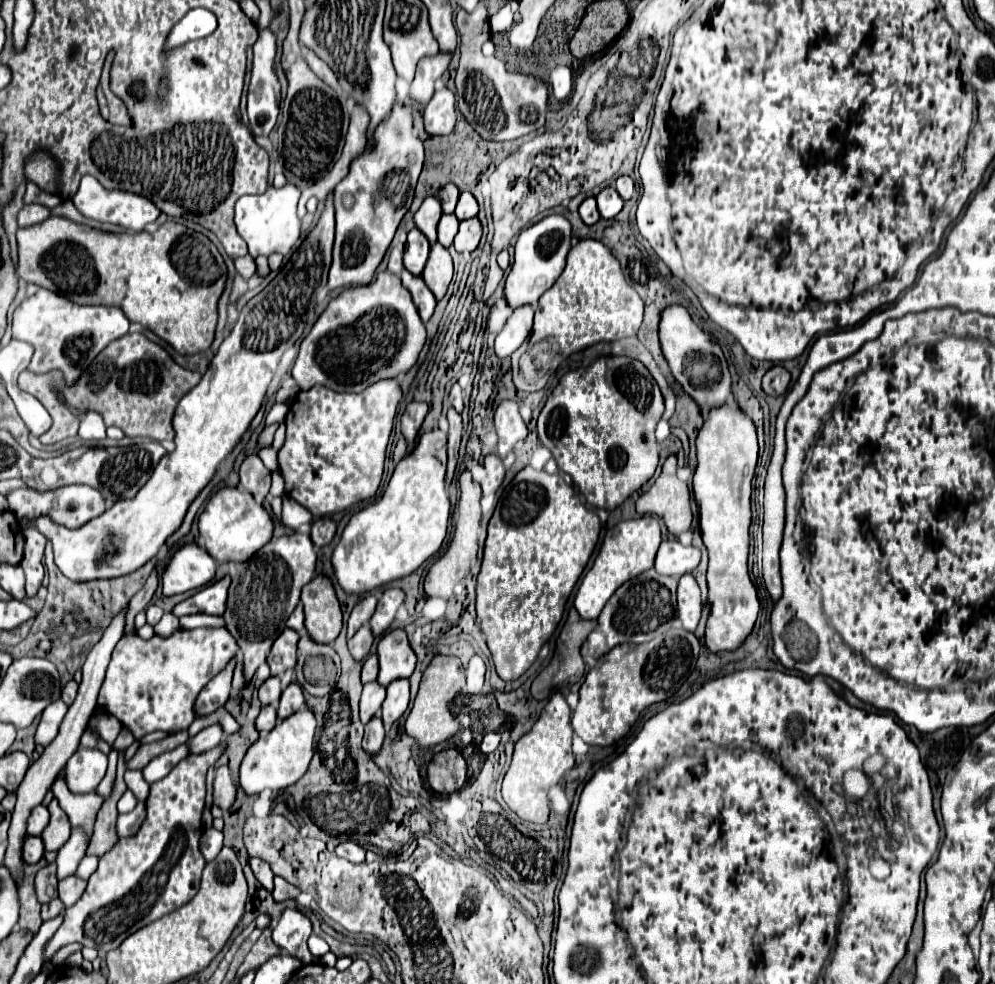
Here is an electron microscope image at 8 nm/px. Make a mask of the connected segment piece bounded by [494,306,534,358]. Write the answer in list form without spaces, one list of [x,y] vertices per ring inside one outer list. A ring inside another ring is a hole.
[[[530,306],[514,310],[514,314],[508,318],[502,332],[496,336],[494,350],[498,358],[512,356],[512,352],[516,352],[528,340],[532,330],[532,316],[534,316],[534,310]]]

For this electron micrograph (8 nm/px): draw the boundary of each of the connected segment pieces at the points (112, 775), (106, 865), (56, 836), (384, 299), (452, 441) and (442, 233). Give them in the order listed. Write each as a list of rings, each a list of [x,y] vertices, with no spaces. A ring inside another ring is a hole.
[[[112,750],[108,754],[108,772],[104,776],[104,780],[100,782],[100,786],[96,788],[96,794],[102,796],[104,800],[108,800],[112,796],[112,790],[114,790],[114,780],[116,780],[116,760],[118,760],[118,752]]]
[[[222,746],[202,754],[190,754],[174,768],[174,772],[170,772],[170,776],[150,786],[146,820],[134,836],[118,838],[118,842],[100,856],[98,870],[90,876],[82,898],[74,906],[66,908],[62,928],[58,928],[50,946],[46,946],[46,960],[70,942],[96,948],[100,954],[110,952],[142,926],[194,898],[206,866],[198,848],[202,834],[206,772],[220,754]]]
[[[52,800],[48,808],[50,808],[50,824],[46,832],[42,832],[42,840],[44,840],[46,850],[58,850],[70,838],[72,826],[70,826],[66,812],[62,812],[62,808],[58,806],[58,800]]]
[[[378,272],[370,284],[348,286],[336,298],[332,298],[326,310],[320,314],[310,334],[300,344],[300,354],[292,368],[292,378],[300,390],[312,388],[314,384],[332,388],[334,392],[362,392],[370,384],[382,378],[396,378],[408,372],[426,342],[426,328],[410,300],[410,292],[402,286],[402,280],[392,272]]]
[[[451,407],[447,412],[449,422],[449,432],[447,439],[447,470],[445,477],[445,485],[448,488],[455,476],[456,462],[459,462],[459,448],[463,434],[462,417],[456,410]]]
[[[442,214],[440,224],[438,224],[438,242],[448,248],[454,242],[454,236],[458,232],[458,224],[460,220],[456,218],[456,214]]]

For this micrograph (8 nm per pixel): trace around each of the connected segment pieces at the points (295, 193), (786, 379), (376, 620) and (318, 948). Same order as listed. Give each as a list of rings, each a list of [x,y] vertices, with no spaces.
[[[286,182],[282,188],[268,186],[260,196],[242,196],[236,202],[236,228],[248,244],[248,252],[256,256],[270,256],[274,252],[288,254],[300,238],[300,218],[296,214],[296,204],[300,198],[300,188]]]
[[[772,366],[762,378],[762,388],[770,396],[784,394],[788,384],[790,384],[790,372],[786,368],[782,368],[782,366]]]
[[[388,588],[380,602],[378,608],[374,612],[374,616],[370,618],[370,628],[374,636],[382,636],[394,622],[396,618],[396,610],[400,608],[400,604],[404,602],[404,592],[400,588]]]
[[[316,934],[310,936],[310,940],[308,940],[308,948],[310,948],[310,952],[312,952],[316,958],[322,958],[322,956],[330,950],[328,944],[326,944],[320,936],[316,936]]]

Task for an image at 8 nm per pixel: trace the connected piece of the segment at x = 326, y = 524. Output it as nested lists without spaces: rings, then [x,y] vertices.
[[[318,518],[312,522],[310,538],[314,540],[314,546],[320,548],[324,544],[330,544],[334,534],[336,534],[336,522],[332,518]]]

